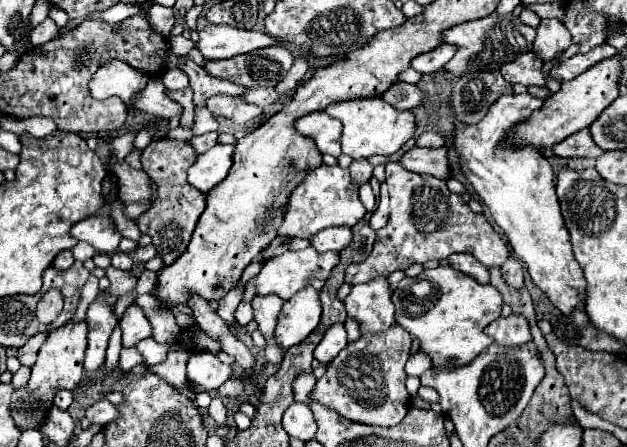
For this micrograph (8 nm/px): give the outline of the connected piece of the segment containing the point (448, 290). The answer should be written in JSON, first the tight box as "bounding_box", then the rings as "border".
{"bounding_box":[393,266,501,370],"border":[[[437,266],[435,270],[427,270],[427,280],[437,288],[437,298],[433,306],[421,316],[407,316],[405,312],[405,294],[403,288],[393,292],[393,304],[397,308],[395,320],[401,324],[411,336],[419,340],[419,352],[431,358],[431,368],[447,370],[459,368],[469,364],[479,352],[483,352],[493,340],[483,332],[487,324],[501,316],[501,294],[491,284],[477,284],[471,276],[451,268],[451,266]]]}

